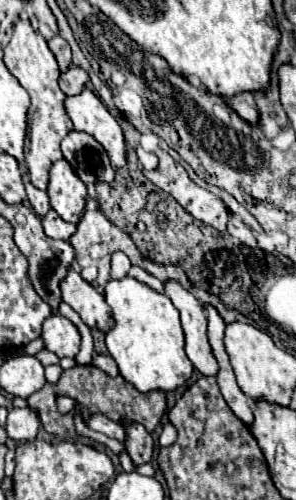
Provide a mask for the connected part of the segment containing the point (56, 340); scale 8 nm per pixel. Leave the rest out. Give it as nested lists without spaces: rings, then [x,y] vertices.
[[[51,315],[43,323],[43,335],[41,337],[45,341],[45,347],[49,351],[53,351],[59,359],[63,359],[63,357],[75,359],[75,355],[79,353],[81,335],[79,335],[77,327],[61,315]]]

